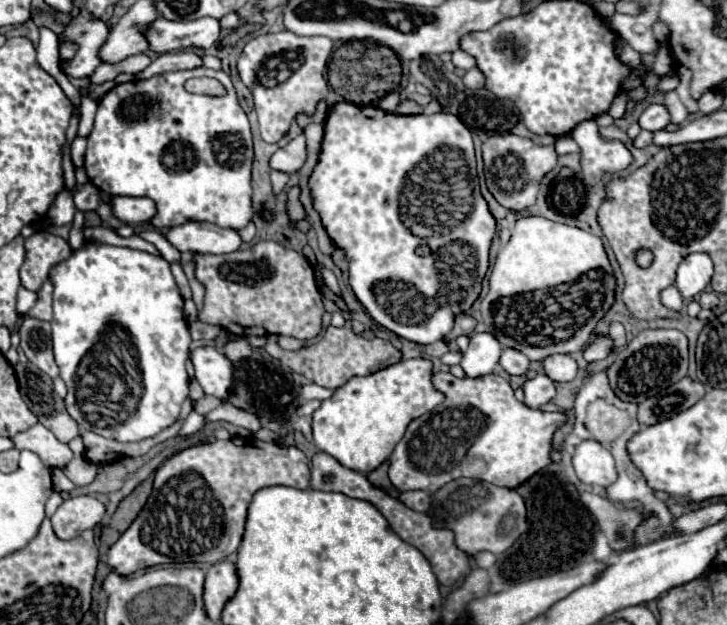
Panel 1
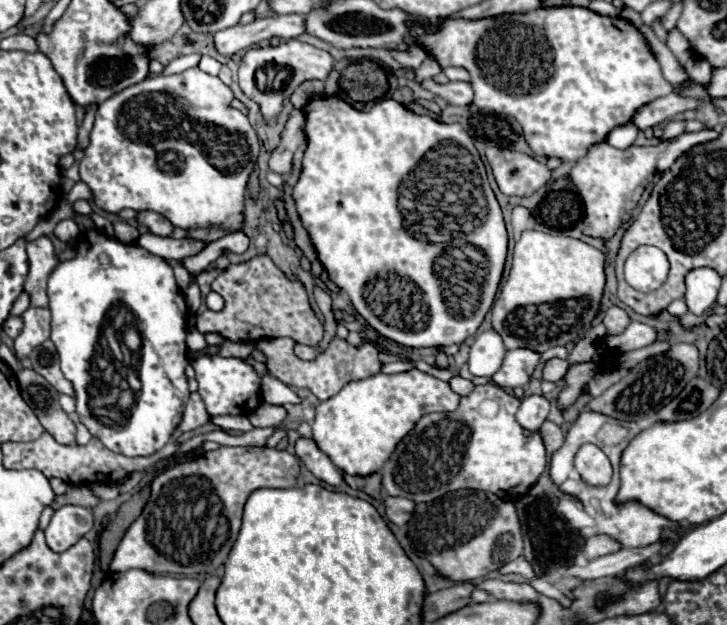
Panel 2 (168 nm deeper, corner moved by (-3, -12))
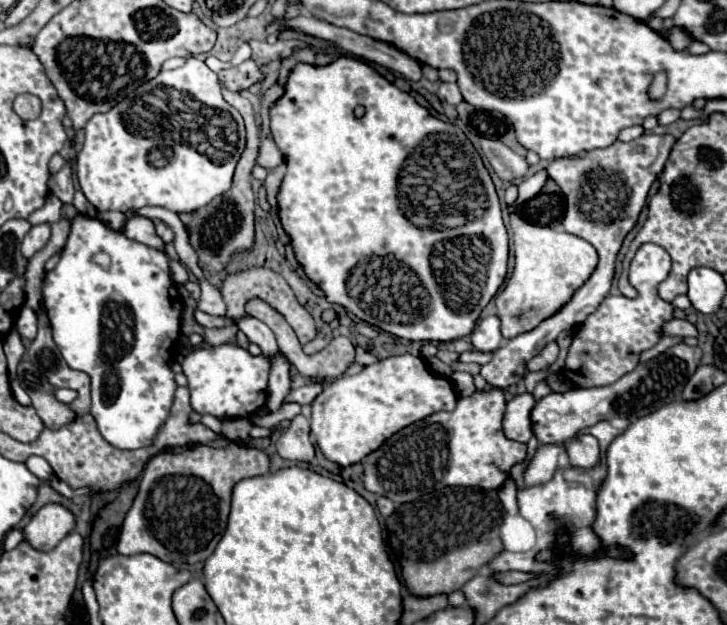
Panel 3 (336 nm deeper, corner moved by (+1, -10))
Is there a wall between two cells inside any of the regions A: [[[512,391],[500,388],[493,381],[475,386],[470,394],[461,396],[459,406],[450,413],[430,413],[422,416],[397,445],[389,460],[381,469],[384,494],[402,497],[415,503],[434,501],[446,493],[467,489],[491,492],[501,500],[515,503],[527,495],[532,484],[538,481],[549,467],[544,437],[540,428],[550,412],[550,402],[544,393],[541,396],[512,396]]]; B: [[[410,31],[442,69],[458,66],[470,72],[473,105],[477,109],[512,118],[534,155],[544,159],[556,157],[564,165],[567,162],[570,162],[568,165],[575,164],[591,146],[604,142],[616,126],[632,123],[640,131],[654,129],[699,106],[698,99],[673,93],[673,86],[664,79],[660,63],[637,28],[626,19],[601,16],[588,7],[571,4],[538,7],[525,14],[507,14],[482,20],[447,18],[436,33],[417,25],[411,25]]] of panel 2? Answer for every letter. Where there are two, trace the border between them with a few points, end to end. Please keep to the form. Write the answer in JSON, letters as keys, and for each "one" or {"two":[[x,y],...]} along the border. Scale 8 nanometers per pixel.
{"A":{"two":[[520,396],[515,413],[516,421],[528,430],[539,431]]},"B":{"two":[[672,93],[656,97],[643,105],[633,115],[630,120],[631,122]]}}

